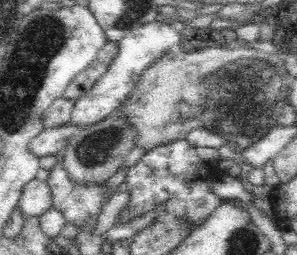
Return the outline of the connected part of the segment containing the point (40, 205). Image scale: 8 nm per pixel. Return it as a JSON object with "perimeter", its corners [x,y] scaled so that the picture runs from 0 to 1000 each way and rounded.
{"perimeter":[[[114,698],[74,737],[61,812],[81,843],[81,863],[128,851],[175,816],[175,749],[158,710]]]}

